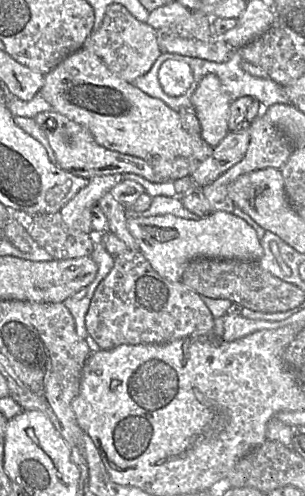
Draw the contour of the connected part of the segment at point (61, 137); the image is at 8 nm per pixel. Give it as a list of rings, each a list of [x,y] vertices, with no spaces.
[[[55,110],[40,112],[34,119],[47,137],[55,153],[58,167],[62,170],[86,179],[112,174],[135,174],[153,183],[171,182],[160,178],[147,161],[99,145],[86,127]]]

